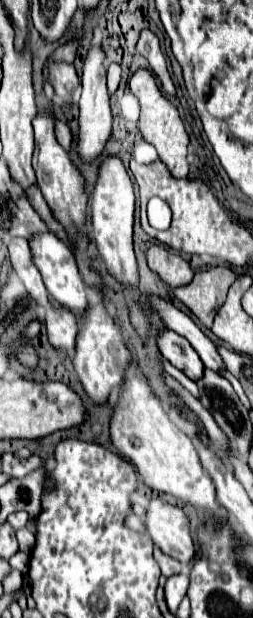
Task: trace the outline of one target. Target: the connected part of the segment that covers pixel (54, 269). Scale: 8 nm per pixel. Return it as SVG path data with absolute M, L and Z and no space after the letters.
M51 233L31 235L29 237L29 247L31 247L31 259L33 259L35 267L39 269L49 295L55 301L59 301L65 309L69 309L73 313L81 313L87 307L85 283L81 279L81 273L77 269L77 263L75 263L75 257L71 255L71 251L55 235L51 235Z

